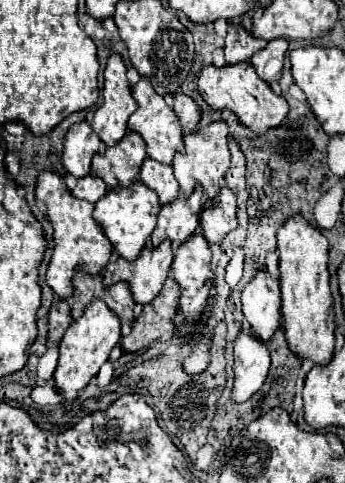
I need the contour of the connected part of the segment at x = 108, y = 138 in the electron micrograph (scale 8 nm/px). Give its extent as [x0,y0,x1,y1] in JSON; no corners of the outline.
[91,55,137,147]

